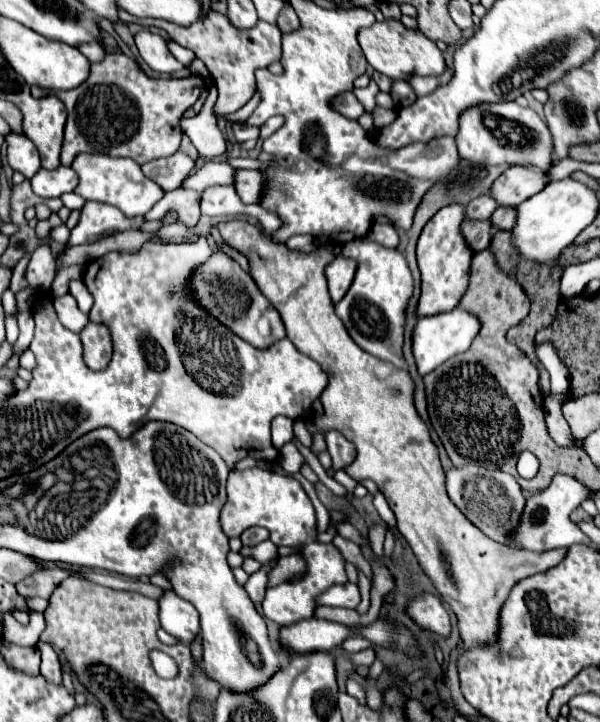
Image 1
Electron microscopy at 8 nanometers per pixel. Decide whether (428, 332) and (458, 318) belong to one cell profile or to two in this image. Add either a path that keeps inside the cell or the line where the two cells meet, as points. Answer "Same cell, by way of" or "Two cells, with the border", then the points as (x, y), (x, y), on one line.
Same cell, by way of (436, 336)

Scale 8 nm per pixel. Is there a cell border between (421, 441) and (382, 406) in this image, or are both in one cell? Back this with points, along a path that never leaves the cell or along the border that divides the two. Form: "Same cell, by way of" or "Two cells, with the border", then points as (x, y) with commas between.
Same cell, by way of (403, 422)

